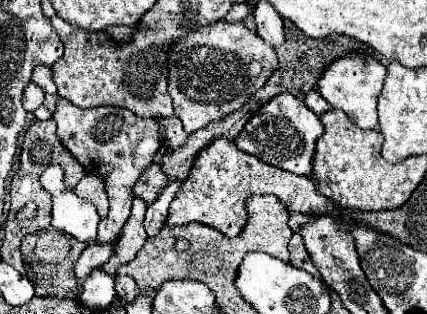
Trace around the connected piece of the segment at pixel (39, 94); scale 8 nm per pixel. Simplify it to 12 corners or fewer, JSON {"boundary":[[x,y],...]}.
{"boundary":[[29,82],[23,94],[23,108],[35,112],[43,104],[43,90]]}

